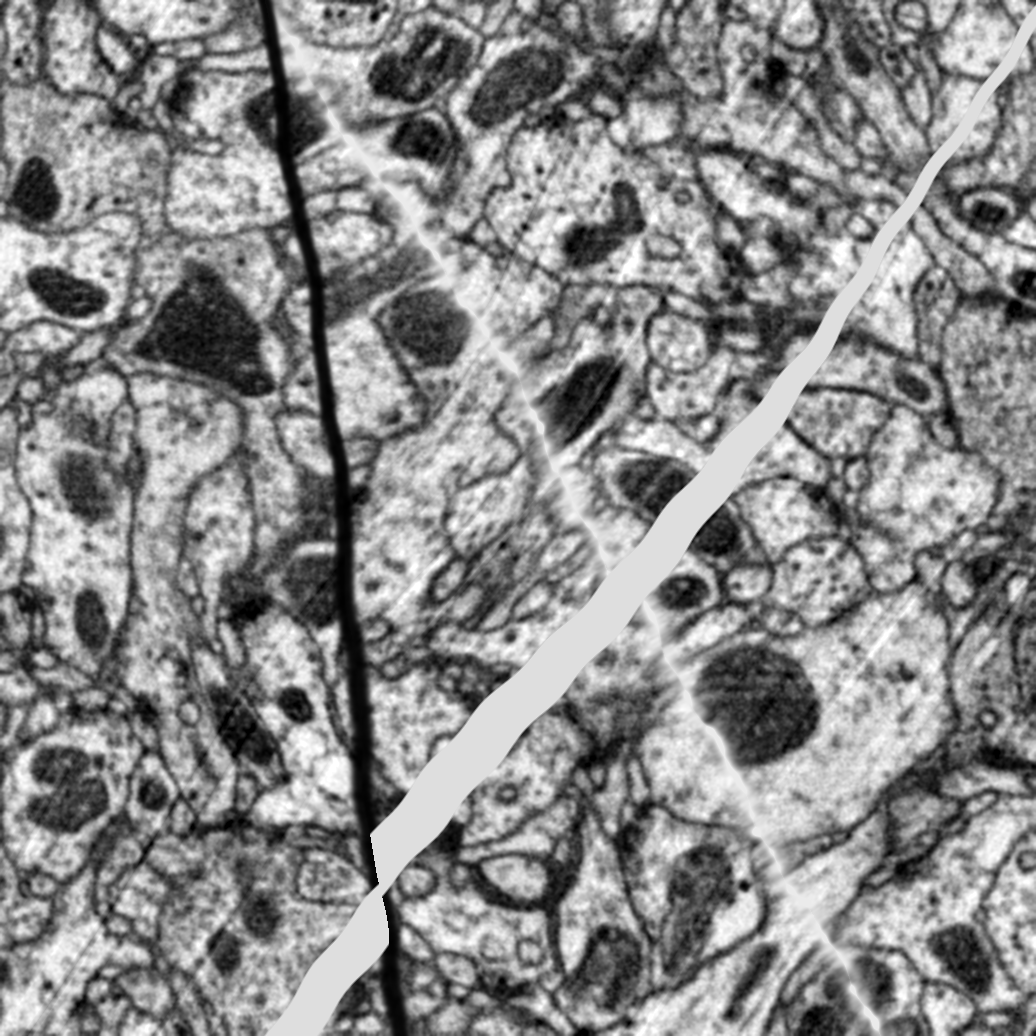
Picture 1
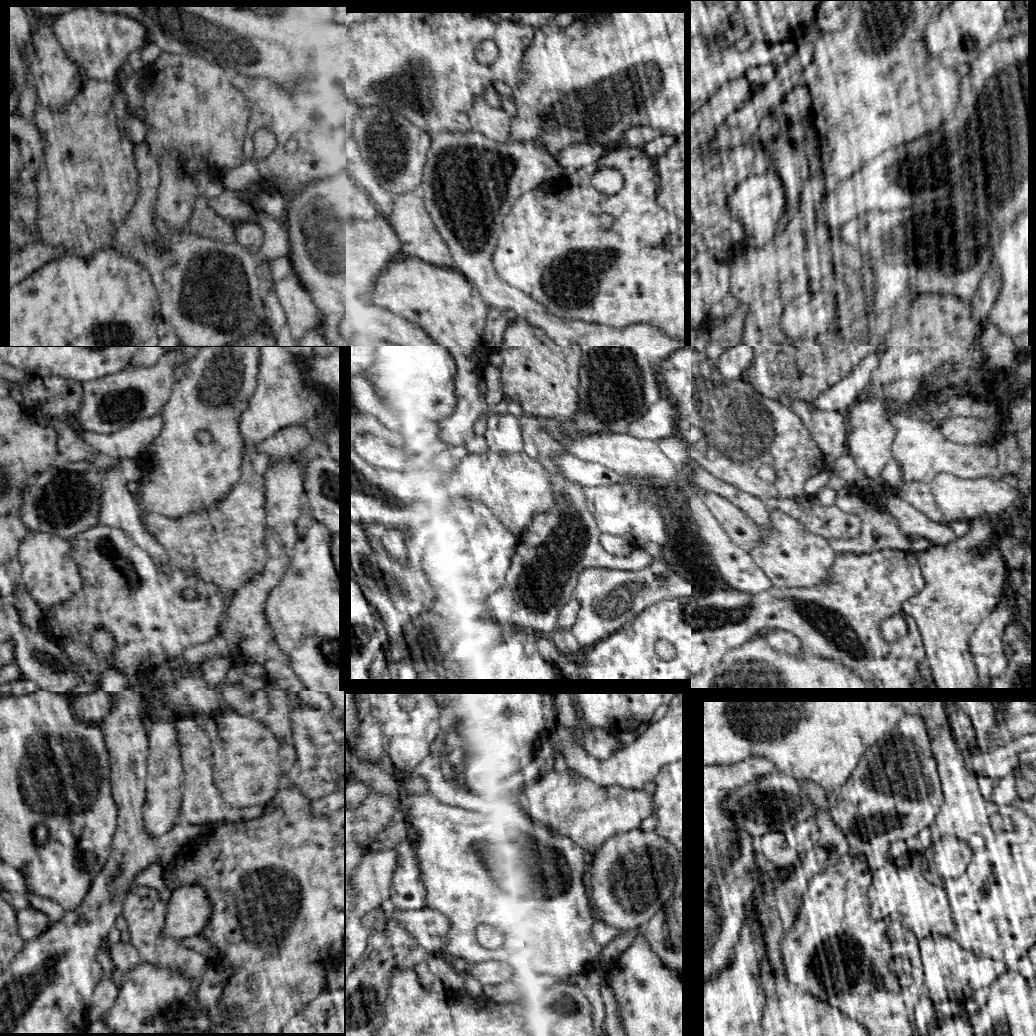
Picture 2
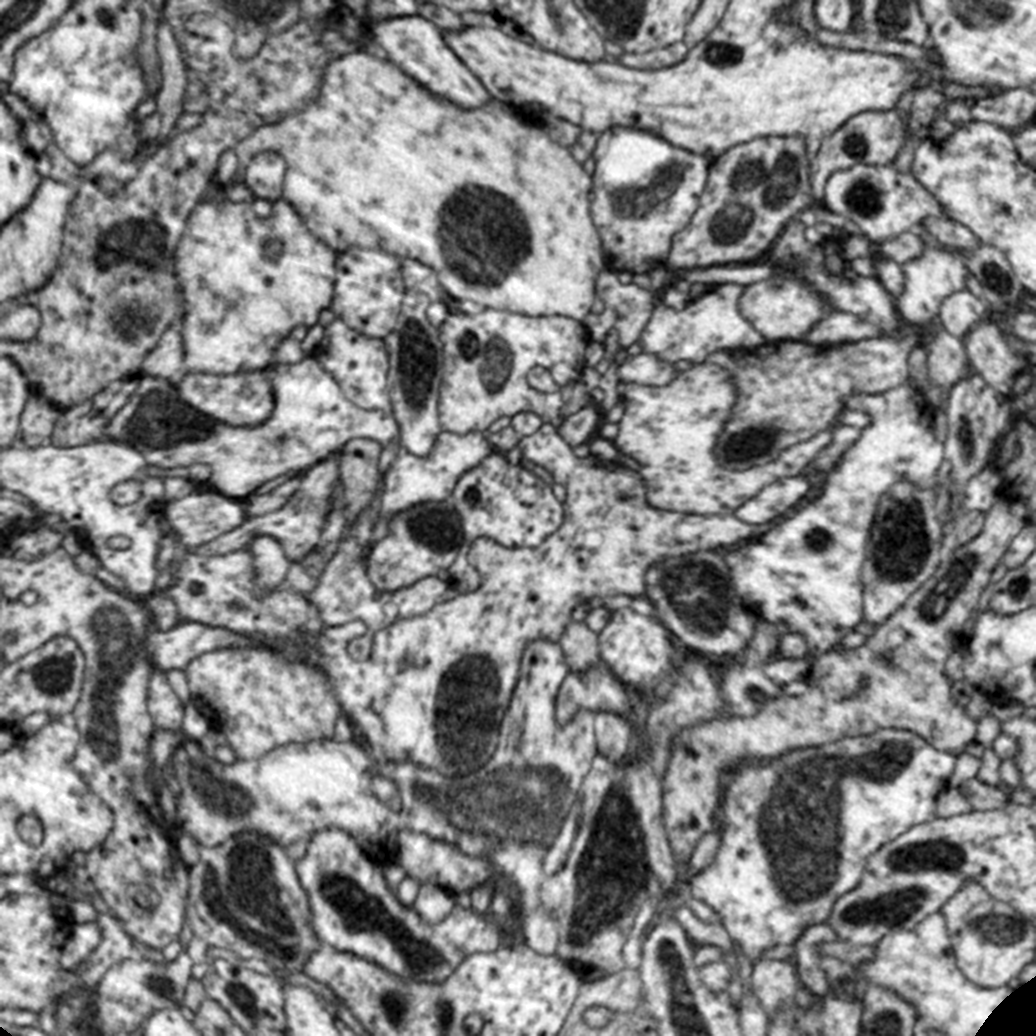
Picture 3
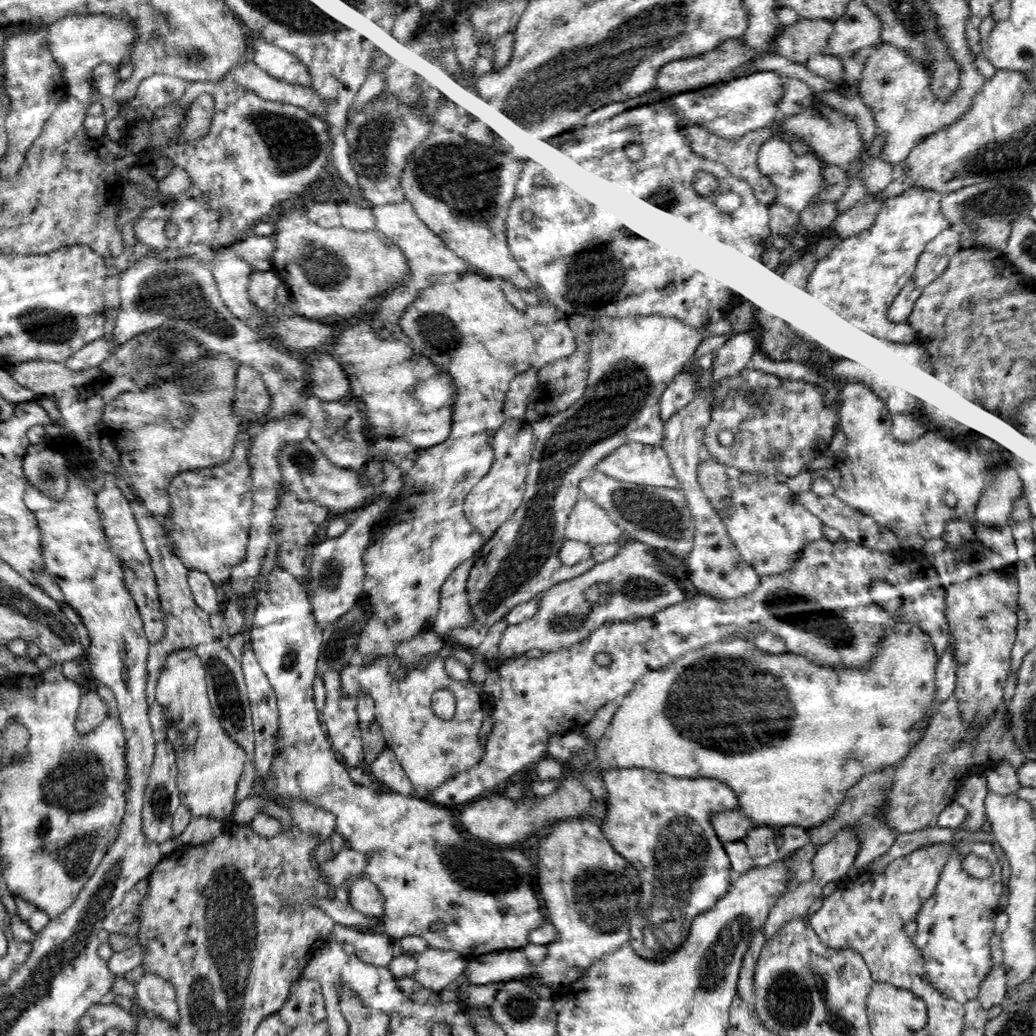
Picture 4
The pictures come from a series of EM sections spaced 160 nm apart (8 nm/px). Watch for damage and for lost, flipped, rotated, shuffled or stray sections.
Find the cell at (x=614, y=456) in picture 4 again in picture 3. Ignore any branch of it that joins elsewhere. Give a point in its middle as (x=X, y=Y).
(x=311, y=424)

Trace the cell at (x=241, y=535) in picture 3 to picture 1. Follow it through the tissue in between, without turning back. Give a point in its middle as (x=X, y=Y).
(x=679, y=343)

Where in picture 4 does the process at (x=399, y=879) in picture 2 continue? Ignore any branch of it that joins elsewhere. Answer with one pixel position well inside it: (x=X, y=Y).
(x=365, y=897)

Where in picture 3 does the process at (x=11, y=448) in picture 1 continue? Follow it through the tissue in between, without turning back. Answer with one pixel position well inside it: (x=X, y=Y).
(x=910, y=878)

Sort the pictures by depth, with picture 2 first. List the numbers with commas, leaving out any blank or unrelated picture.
2, 4, 1, 3

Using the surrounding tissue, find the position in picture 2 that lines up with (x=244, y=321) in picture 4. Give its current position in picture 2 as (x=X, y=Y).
(x=271, y=323)

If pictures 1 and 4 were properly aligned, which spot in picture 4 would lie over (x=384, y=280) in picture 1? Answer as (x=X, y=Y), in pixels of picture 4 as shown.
(x=390, y=296)

